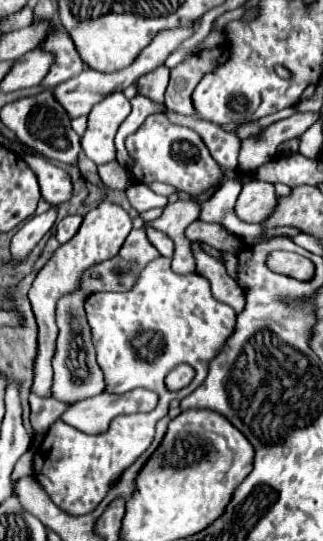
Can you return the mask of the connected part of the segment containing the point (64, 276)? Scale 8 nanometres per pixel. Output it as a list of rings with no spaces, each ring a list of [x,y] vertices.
[[[101,202],[93,210],[89,210],[83,218],[83,224],[79,232],[75,234],[67,243],[59,246],[51,260],[39,270],[31,290],[29,290],[29,300],[33,304],[33,312],[37,316],[39,324],[39,354],[35,360],[35,382],[33,382],[33,394],[39,394],[41,398],[51,396],[51,386],[53,386],[53,370],[51,370],[51,356],[55,350],[55,340],[57,340],[57,326],[55,326],[55,304],[57,298],[75,290],[79,284],[79,276],[85,268],[98,264],[104,260],[112,258],[121,250],[127,234],[131,232],[131,218],[129,214],[111,202]]]

